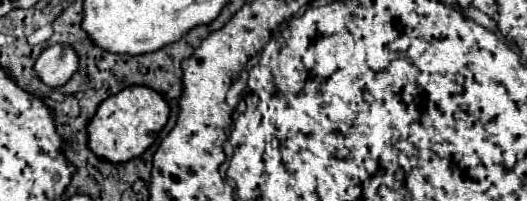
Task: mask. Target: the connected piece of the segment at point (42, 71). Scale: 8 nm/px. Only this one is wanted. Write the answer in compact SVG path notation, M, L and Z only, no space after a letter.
M55 44L41 52L35 62L35 74L47 86L63 86L77 70L77 54L71 46Z

